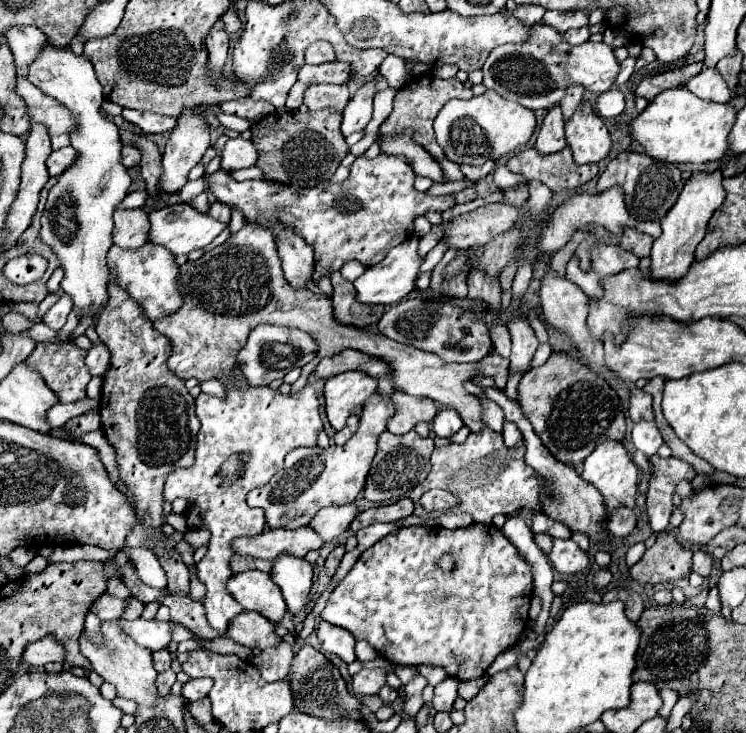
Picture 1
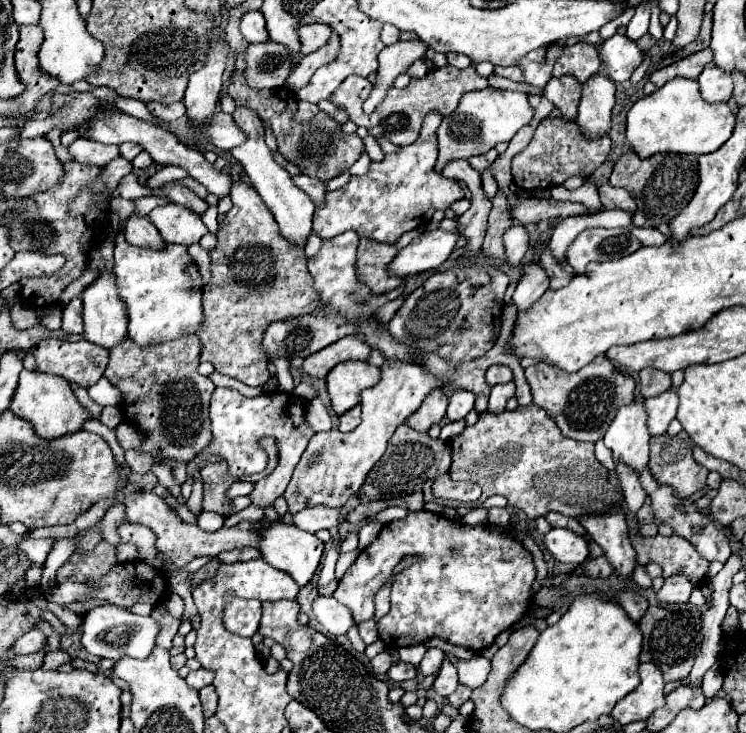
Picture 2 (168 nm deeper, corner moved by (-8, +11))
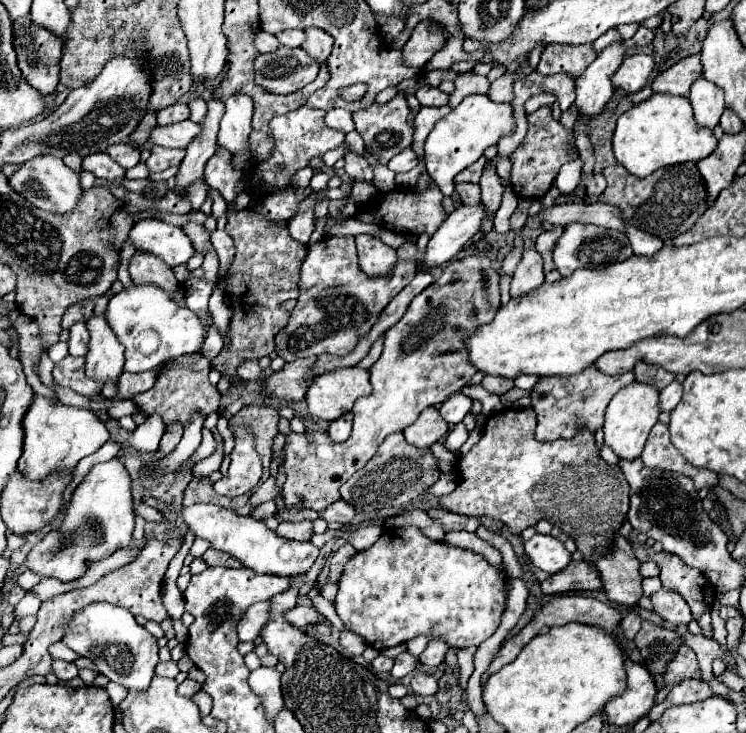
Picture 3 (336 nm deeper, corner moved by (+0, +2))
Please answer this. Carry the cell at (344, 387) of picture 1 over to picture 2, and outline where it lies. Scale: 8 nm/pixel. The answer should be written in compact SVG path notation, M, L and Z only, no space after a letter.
M368 361L338 363L326 377L326 389L336 415L346 413L360 403L360 391L380 381L380 367Z

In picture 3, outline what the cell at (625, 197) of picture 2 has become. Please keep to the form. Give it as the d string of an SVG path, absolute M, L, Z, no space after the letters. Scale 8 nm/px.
M592 174L590 178L586 178L586 194L588 196L602 196L606 188L606 180L602 174Z

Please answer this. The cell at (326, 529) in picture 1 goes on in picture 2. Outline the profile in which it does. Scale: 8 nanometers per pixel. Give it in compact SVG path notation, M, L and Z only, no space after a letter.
M324 505L316 507L306 507L292 515L292 523L308 533L316 533L320 529L330 529L336 527L340 521L340 509L326 509Z

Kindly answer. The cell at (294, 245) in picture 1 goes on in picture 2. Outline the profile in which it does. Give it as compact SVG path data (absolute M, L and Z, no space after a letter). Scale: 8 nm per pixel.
M236 107L236 111L232 113L234 117L234 123L244 131L246 135L246 141L234 149L230 149L230 155L242 163L246 175L250 177L254 189L258 191L258 195L262 197L262 201L266 203L266 207L272 211L272 215L276 217L278 225L280 225L280 231L282 235L292 241L294 245L300 245L304 247L306 245L306 237L312 233L312 215L314 215L314 203L310 201L310 197L298 189L294 183L292 183L292 177L290 173L280 167L276 161L274 161L274 155L272 151L268 149L268 145L264 143L264 127L262 127L262 121L258 117L258 113L250 107Z

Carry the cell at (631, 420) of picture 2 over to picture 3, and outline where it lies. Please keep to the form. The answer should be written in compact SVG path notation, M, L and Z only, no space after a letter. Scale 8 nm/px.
M632 382L630 386L622 388L606 410L606 422L604 422L604 444L614 450L618 458L634 460L642 454L644 442L650 434L650 428L658 422L658 390L648 384Z

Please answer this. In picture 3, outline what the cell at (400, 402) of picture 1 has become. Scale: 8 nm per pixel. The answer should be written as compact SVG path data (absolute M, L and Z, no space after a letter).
M426 408L418 416L418 420L412 426L408 426L402 434L408 444L418 446L418 448L428 448L434 442L442 440L442 436L446 436L446 432L448 432L448 424L442 420L438 410Z

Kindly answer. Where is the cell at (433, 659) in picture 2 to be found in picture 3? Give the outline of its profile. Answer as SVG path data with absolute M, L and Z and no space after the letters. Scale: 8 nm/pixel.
M430 640L428 648L424 650L424 654L420 656L420 662L426 666L438 666L444 662L444 654L446 654L448 646L442 640Z

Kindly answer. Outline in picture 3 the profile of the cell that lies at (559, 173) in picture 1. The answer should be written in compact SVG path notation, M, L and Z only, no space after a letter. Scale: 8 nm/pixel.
M544 106L536 112L528 114L528 134L526 134L524 142L510 156L510 160L512 160L510 184L512 184L514 194L520 200L540 200L540 198L544 198L548 194L548 190L552 188L560 166L578 158L578 154L572 148L574 140L576 140L574 132L564 128L560 122L556 122L552 118L550 106Z

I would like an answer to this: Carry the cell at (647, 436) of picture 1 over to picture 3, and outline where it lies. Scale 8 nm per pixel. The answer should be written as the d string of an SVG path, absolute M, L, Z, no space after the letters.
M678 382L668 384L662 392L660 392L660 412L672 412L676 408L676 404L682 398L682 386Z

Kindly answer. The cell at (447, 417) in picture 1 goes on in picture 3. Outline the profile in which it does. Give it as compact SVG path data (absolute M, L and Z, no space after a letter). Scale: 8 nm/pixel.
M456 392L454 396L450 396L450 398L440 406L440 414L442 414L442 418L444 418L450 426L454 426L454 424L458 424L458 422L464 420L464 416L470 412L470 406L472 406L472 400L470 400L466 394Z

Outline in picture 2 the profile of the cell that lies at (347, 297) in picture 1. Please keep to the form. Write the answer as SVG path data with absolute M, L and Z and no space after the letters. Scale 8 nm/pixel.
M368 237L360 239L358 247L358 275L374 293L388 293L396 289L402 279L388 271L388 265L396 257L396 245L380 243Z

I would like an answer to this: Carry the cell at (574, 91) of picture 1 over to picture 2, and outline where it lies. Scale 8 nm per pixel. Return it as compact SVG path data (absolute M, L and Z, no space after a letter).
M578 41L576 45L570 45L562 49L562 55L554 63L554 77L562 77L566 73L572 73L578 77L580 83L584 83L588 77L598 73L602 61L598 57L598 49L586 41Z

